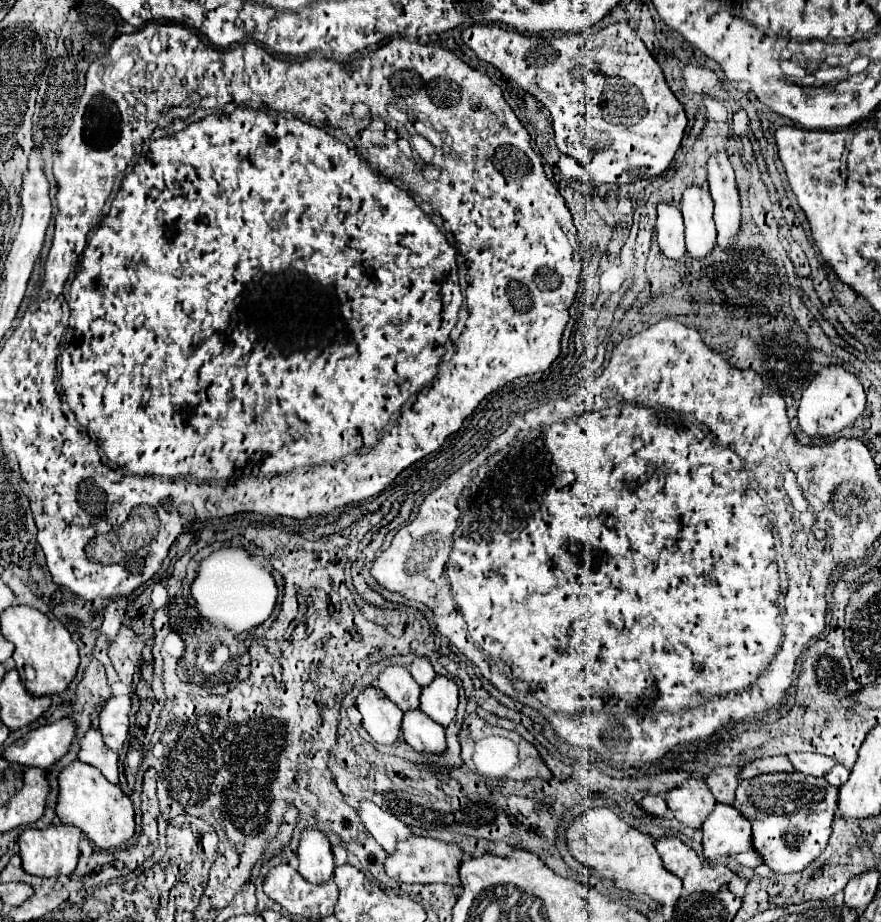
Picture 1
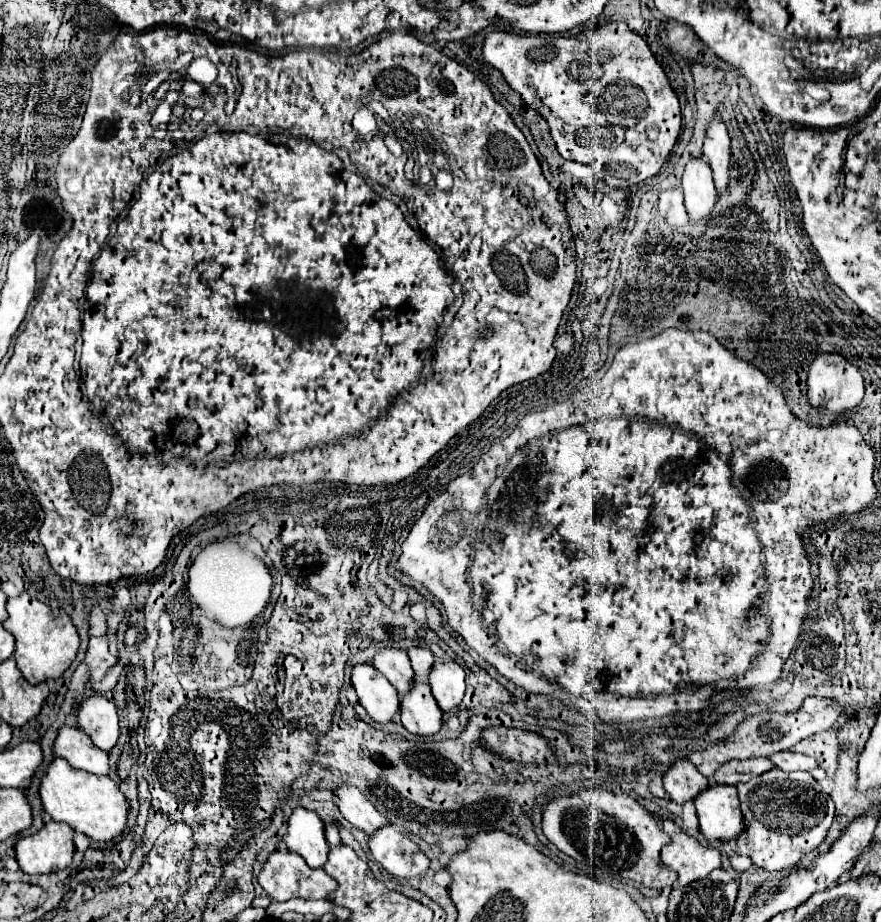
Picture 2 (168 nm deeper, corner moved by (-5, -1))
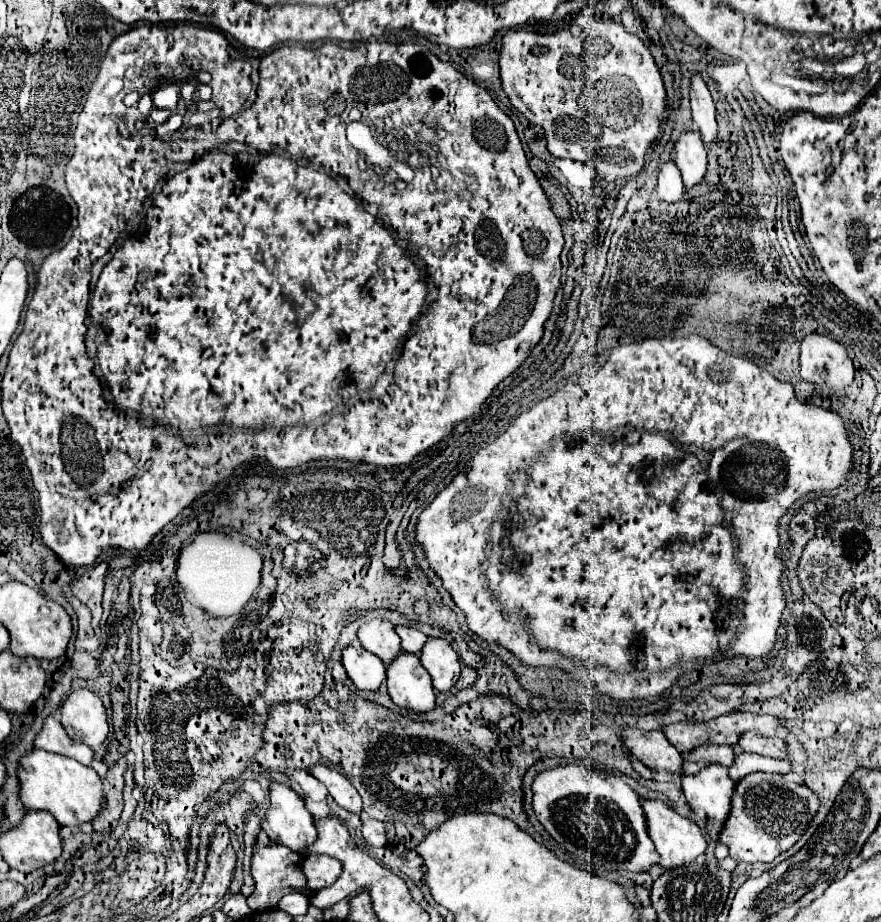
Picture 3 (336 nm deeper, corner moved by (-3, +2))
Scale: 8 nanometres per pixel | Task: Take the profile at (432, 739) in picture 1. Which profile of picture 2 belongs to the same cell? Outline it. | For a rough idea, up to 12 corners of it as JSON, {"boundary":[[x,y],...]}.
{"boundary":[[414,677],[400,697],[402,725],[436,735],[442,725],[430,685]]}

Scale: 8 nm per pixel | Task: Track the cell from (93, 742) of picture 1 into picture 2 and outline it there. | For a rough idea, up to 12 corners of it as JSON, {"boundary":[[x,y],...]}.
{"boundary":[[62,725],[54,755],[108,775],[108,753],[76,727]]}

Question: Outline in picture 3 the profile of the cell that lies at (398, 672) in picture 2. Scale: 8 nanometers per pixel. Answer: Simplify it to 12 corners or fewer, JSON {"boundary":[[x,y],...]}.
{"boundary":[[374,618],[358,630],[362,646],[386,666],[402,654],[400,636]]}

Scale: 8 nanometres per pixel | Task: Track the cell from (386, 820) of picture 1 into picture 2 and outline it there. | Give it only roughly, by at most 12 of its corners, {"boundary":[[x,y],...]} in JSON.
{"boundary":[[356,785],[338,787],[338,809],[372,835],[388,823]]}

